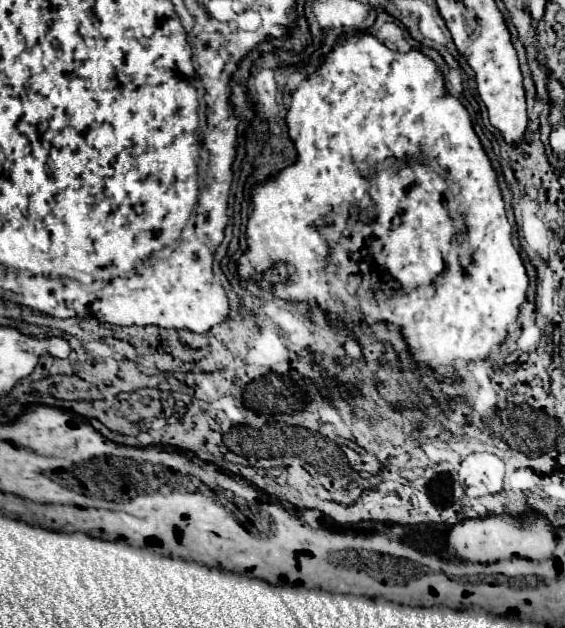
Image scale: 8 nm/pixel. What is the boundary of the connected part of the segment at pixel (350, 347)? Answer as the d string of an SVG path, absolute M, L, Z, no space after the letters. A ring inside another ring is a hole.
M349 337L347 343L345 343L345 359L343 359L343 363L351 363L353 359L359 359L359 355L361 355L361 347L359 347L357 339Z

